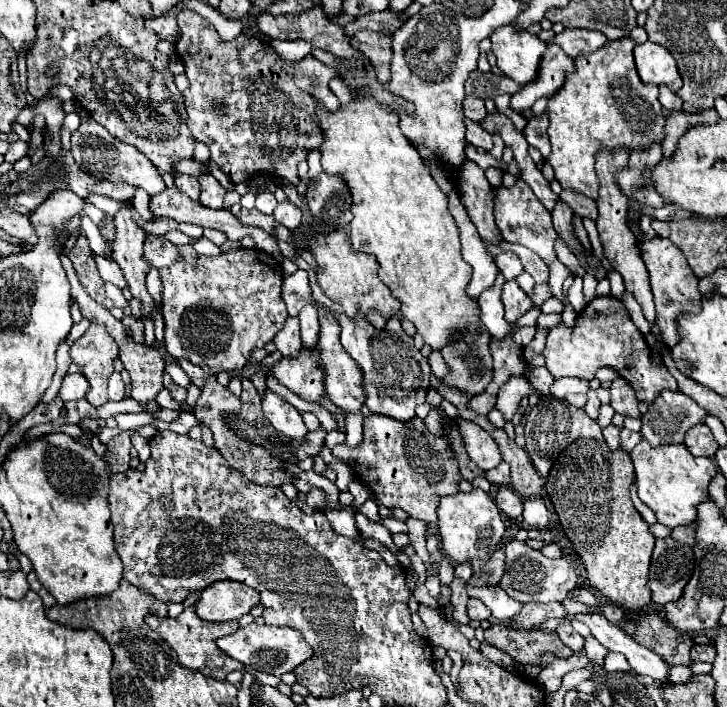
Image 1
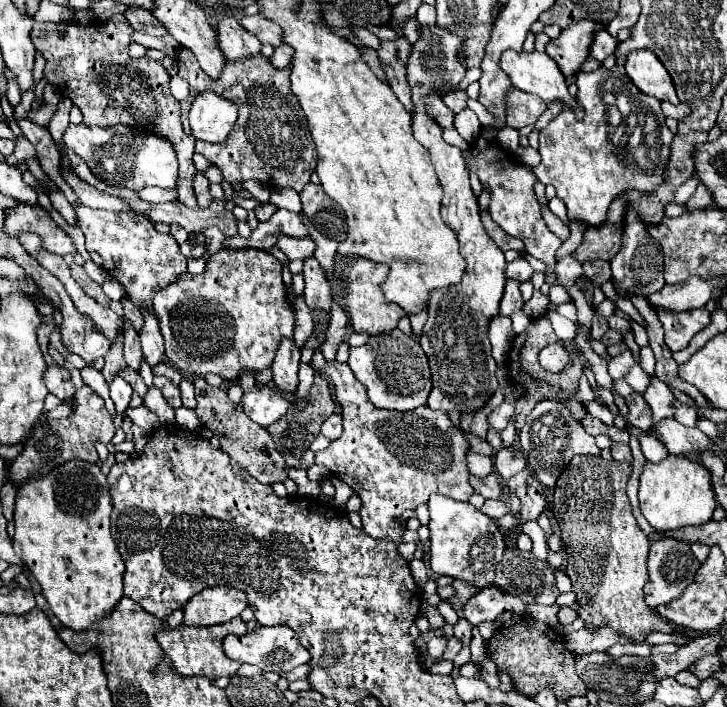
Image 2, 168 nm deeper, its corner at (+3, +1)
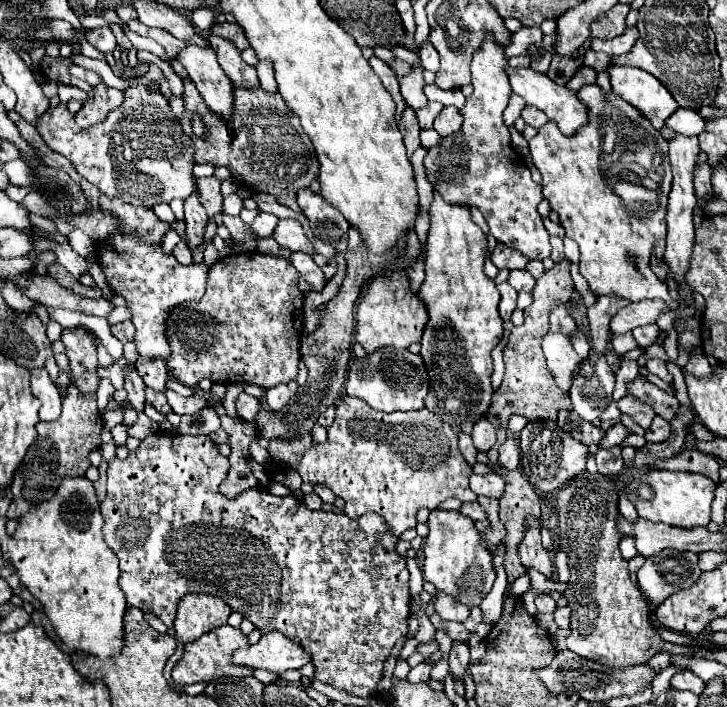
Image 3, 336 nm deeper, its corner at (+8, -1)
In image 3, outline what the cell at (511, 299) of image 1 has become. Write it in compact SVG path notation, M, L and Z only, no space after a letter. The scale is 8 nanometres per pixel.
M508 283L498 285L498 291L500 291L500 317L504 321L510 321L510 315L516 309L516 297L518 295L516 295L514 287L508 285Z

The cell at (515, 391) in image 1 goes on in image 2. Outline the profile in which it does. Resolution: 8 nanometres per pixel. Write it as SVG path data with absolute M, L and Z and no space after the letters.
M503 401L489 413L489 427L503 431L509 425L509 419L515 415L515 405L511 401Z

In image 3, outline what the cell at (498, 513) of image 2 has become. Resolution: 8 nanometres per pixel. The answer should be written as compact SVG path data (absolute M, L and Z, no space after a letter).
M462 503L462 507L458 509L462 515L466 515L466 517L470 517L470 519L474 519L474 521L484 521L486 519L486 513L484 513L484 509L480 507L480 503Z

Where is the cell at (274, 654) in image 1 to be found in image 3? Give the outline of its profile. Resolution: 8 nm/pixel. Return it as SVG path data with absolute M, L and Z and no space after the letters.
M274 631L264 633L256 645L238 649L232 655L236 665L246 665L252 669L268 669L272 673L284 673L288 669L300 669L310 661L310 655L290 637Z

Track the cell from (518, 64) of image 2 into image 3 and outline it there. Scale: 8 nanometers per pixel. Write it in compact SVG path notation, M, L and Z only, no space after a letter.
M508 67L506 69L508 77L510 77L510 85L512 85L512 91L518 93L528 105L534 105L536 109L540 109L542 113L546 113L546 117L550 121L554 121L558 125L558 129L562 131L562 135L574 135L580 127L584 127L588 123L588 111L586 111L586 105L578 99L576 91L570 91L558 83L554 83L552 79L548 79L546 75L542 73L536 73L532 71L530 67Z

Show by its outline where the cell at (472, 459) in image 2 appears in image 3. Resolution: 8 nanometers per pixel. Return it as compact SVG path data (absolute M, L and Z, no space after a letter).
M472 473L472 477L470 477L470 489L476 495L500 499L502 491L504 491L504 479L498 477L496 473L488 473L488 475L474 475Z

